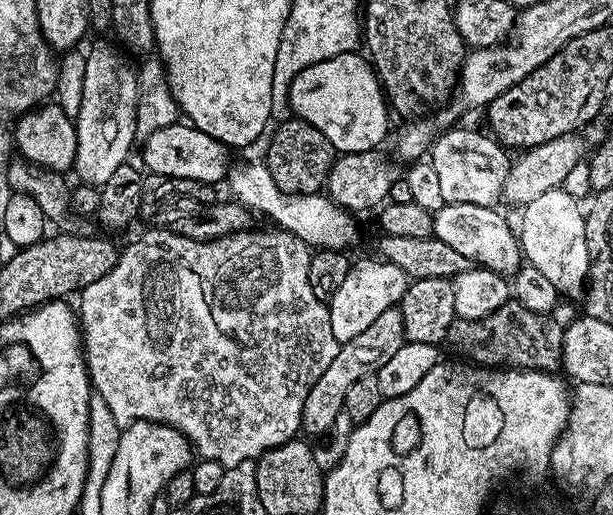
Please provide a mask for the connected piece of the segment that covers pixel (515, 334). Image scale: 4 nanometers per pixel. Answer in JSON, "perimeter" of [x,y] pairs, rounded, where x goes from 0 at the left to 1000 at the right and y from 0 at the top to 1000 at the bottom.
{"perimeter":[[[838,581],[825,584],[804,612],[791,612],[791,619],[770,623],[744,621],[729,645],[728,668],[737,670],[755,693],[770,693],[781,713],[832,713],[835,717],[874,717],[878,724],[897,724],[910,718],[918,705],[918,641],[917,629],[904,623],[904,614],[866,604],[850,586]]]}

